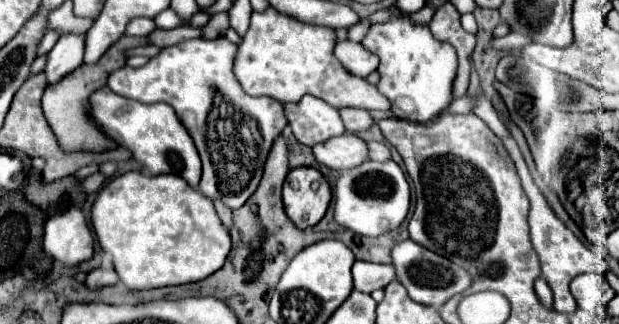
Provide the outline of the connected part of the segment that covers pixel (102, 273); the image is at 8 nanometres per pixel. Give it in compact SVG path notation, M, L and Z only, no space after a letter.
M95 268L95 270L89 272L85 284L87 284L89 288L101 288L101 286L111 286L111 284L115 284L117 280L119 280L119 276L117 276L117 272L115 272L113 268L111 268L111 270Z

